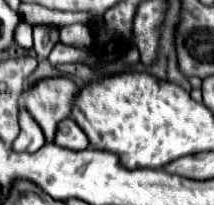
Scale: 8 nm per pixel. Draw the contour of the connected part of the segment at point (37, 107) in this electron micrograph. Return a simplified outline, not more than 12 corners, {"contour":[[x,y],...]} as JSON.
{"contour":[[47,78],[25,90],[25,108],[53,144],[79,86]]}

